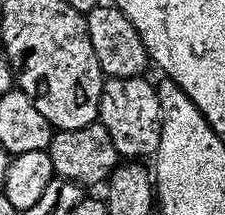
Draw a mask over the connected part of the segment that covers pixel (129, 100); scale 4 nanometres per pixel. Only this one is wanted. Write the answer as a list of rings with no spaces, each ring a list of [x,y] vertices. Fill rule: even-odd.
[[[142,76],[107,79],[102,86],[102,97],[98,107],[98,120],[112,138],[112,143],[122,158],[153,157],[160,146],[161,118],[158,117],[160,102],[158,89]]]

